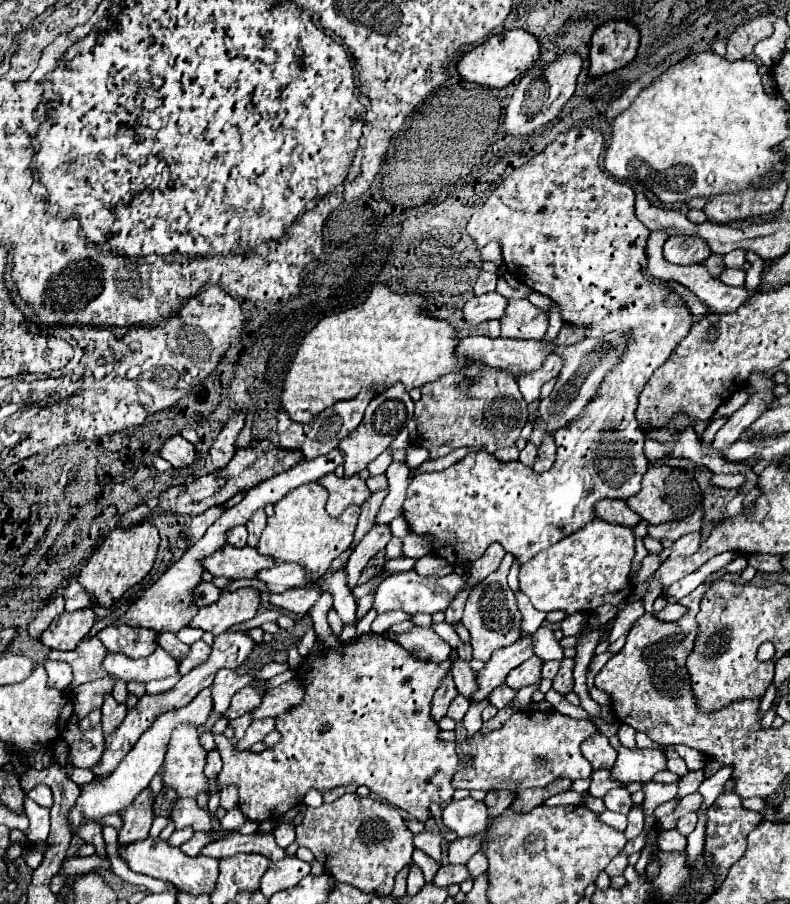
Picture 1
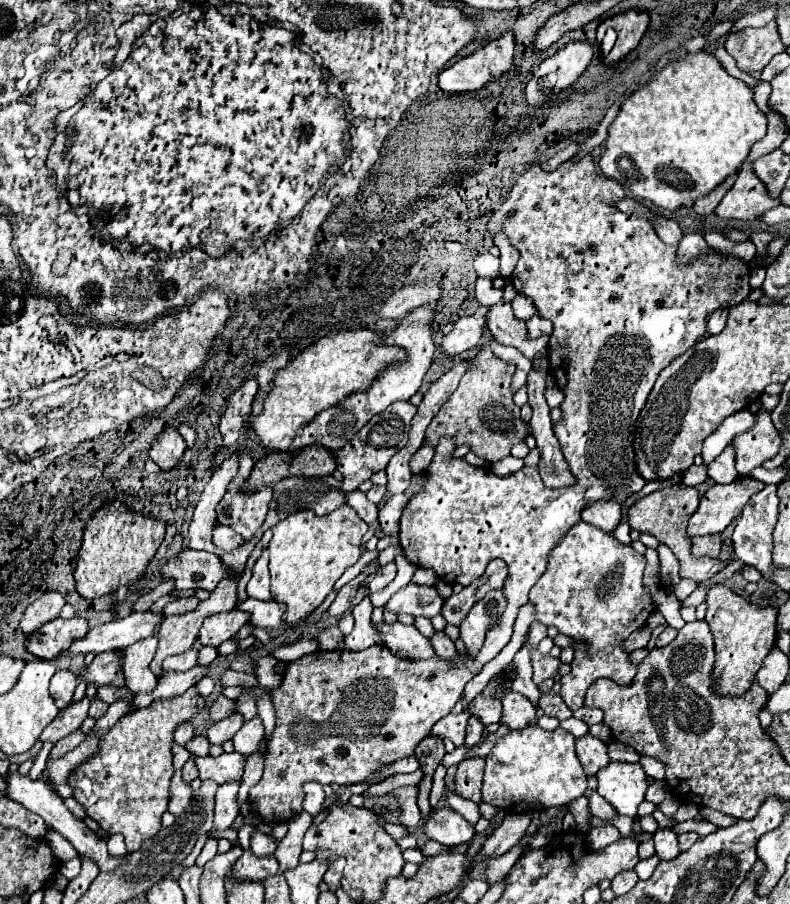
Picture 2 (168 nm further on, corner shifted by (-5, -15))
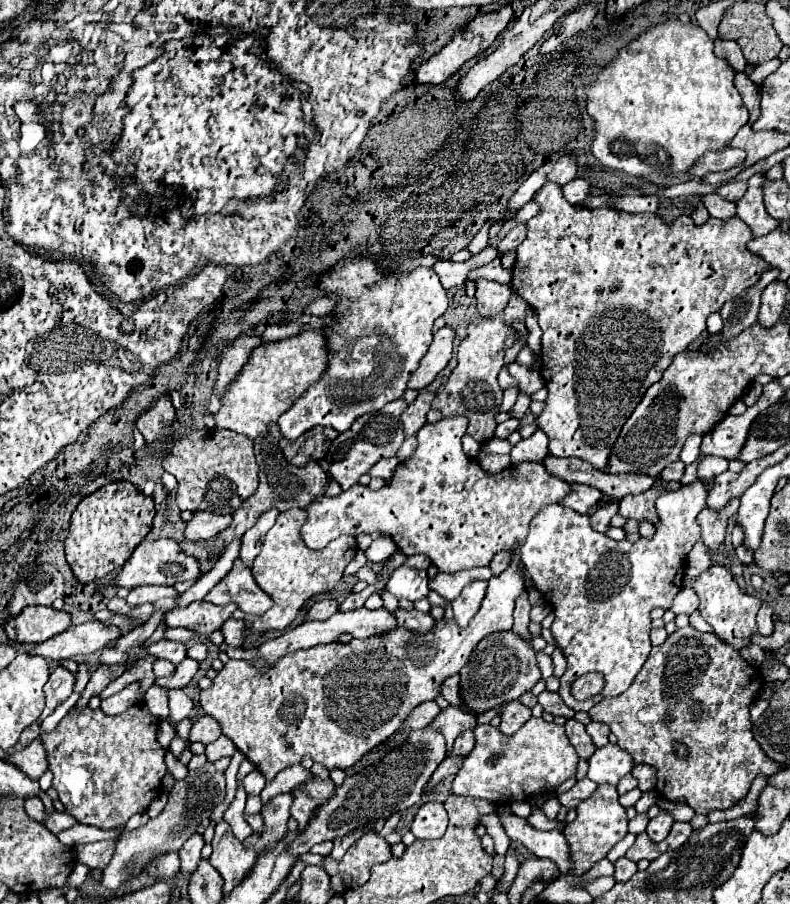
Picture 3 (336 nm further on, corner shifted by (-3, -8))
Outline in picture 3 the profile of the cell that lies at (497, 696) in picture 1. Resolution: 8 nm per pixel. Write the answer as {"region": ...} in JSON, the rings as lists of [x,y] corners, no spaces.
{"region":[[[458,675],[448,677],[448,679],[444,681],[444,685],[442,685],[442,697],[444,697],[452,707],[462,709],[464,701],[460,701],[460,679],[458,679]]]}

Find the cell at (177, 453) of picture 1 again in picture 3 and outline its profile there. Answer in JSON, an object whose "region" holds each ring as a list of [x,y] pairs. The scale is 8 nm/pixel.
{"region":[[[162,395],[152,405],[152,409],[148,409],[146,413],[140,415],[140,419],[136,421],[136,427],[144,435],[146,443],[154,443],[162,437],[164,427],[172,427],[174,417],[176,417],[176,409],[172,407],[170,399],[166,395]]]}

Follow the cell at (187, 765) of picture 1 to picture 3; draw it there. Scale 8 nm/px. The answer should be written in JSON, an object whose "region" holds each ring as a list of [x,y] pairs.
{"region":[[[170,689],[168,699],[170,699],[170,715],[168,715],[168,719],[172,723],[178,725],[180,721],[190,717],[190,713],[194,709],[194,703],[182,689]]]}

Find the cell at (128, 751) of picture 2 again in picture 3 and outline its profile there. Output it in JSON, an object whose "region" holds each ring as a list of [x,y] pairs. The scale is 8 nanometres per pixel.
{"region":[[[136,703],[126,713],[106,715],[102,709],[90,711],[88,707],[78,713],[68,713],[58,727],[42,737],[42,743],[48,751],[48,765],[54,773],[52,787],[58,791],[60,801],[66,805],[66,811],[74,815],[80,823],[92,825],[98,829],[114,829],[126,825],[128,819],[136,813],[144,813],[150,803],[160,793],[160,781],[166,773],[166,749],[156,739],[158,721],[148,711],[146,703]]]}

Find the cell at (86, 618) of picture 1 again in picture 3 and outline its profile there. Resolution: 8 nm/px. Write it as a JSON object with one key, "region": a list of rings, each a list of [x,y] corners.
{"region":[[[26,607],[18,617],[6,623],[6,635],[16,643],[36,645],[42,643],[64,629],[70,629],[72,619],[66,611],[56,611],[52,607]]]}

